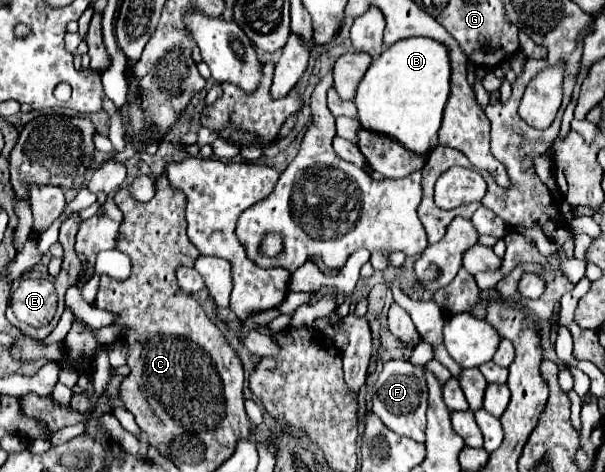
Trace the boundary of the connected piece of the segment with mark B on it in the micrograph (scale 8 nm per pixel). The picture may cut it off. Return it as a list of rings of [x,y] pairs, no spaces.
[[[425,37],[397,41],[373,59],[355,91],[353,103],[361,127],[399,141],[415,155],[427,155],[437,137],[443,107],[449,97],[449,75],[451,69],[445,45]]]

